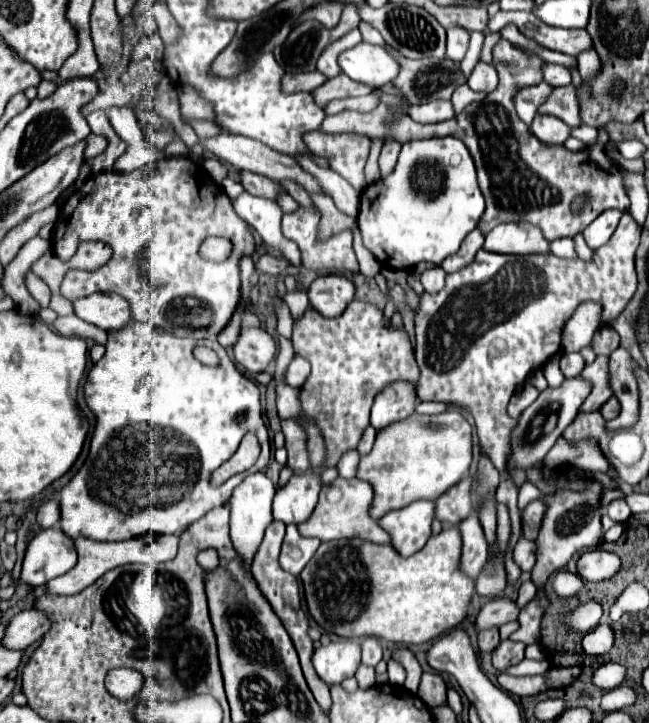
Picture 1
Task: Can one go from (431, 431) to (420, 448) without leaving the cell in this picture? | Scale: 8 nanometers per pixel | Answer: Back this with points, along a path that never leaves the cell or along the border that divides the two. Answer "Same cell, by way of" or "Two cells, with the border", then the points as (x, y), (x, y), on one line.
Same cell, by way of (421, 439)

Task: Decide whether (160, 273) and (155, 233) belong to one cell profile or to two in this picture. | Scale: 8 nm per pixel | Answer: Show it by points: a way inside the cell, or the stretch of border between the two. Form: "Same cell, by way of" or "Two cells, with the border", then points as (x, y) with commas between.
Same cell, by way of (167, 253)

